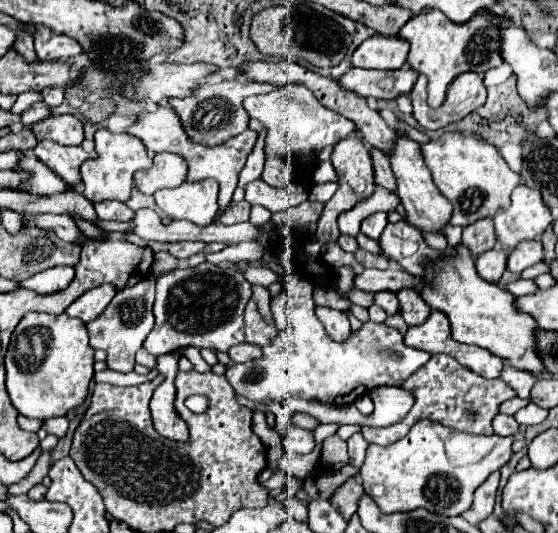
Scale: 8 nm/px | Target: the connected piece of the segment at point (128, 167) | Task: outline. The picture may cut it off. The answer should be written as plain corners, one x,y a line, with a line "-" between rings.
98,129
94,135
96,141
96,153
98,157
94,161
86,161
80,167
80,177
82,177
82,187
84,187
84,197
92,203
98,201
108,201
108,199
116,199
116,201
128,201
132,187
134,187
134,179
132,175
138,169
144,167
152,167
152,157
148,155
144,143
128,133
122,135
114,135
108,129

